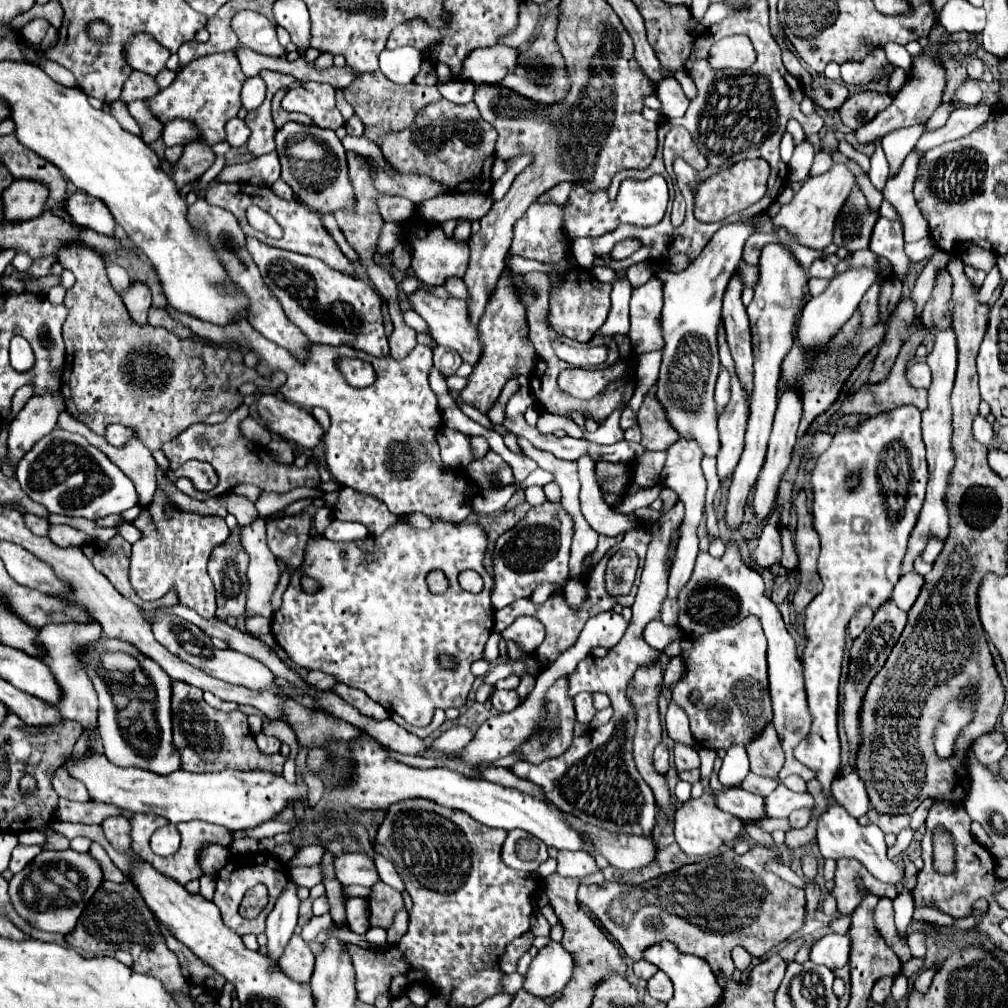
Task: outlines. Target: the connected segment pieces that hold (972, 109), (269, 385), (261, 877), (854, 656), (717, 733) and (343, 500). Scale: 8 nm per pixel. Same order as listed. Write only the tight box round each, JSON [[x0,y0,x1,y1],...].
[[914,103,990,151],[58,245,284,451],[214,852,288,935],[842,601,906,761],[672,615,772,749],[334,487,400,535]]

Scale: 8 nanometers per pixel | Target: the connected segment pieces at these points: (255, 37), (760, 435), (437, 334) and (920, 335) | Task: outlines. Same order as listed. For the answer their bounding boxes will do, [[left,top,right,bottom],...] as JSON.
[[232,11,286,57],[726,245,808,527],[410,287,482,365],[838,331,928,415]]

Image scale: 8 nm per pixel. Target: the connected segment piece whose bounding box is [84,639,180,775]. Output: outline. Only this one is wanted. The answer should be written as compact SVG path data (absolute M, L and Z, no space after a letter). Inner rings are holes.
M104 639L100 645L100 653L96 651L94 655L84 659L88 675L94 681L94 689L98 693L100 699L100 713L98 713L98 731L100 731L100 739L104 745L104 755L120 767L140 767L140 769L148 769L152 773L160 773L160 775L168 775L176 769L180 769L180 755L174 749L172 743L172 713L170 713L170 683L172 679L164 673L164 669L160 669L160 665L152 663L152 659L144 657L142 653L138 653L136 649L132 649L132 645L116 641L116 639ZM102 651L126 651L128 655L132 655L138 663L140 669L144 669L146 677L148 677L148 685L144 689L122 689L122 691L110 691L110 685L106 683L106 677L100 675L102 671Z

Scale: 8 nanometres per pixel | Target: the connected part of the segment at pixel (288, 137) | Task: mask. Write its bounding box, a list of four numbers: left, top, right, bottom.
[276,121,356,213]

